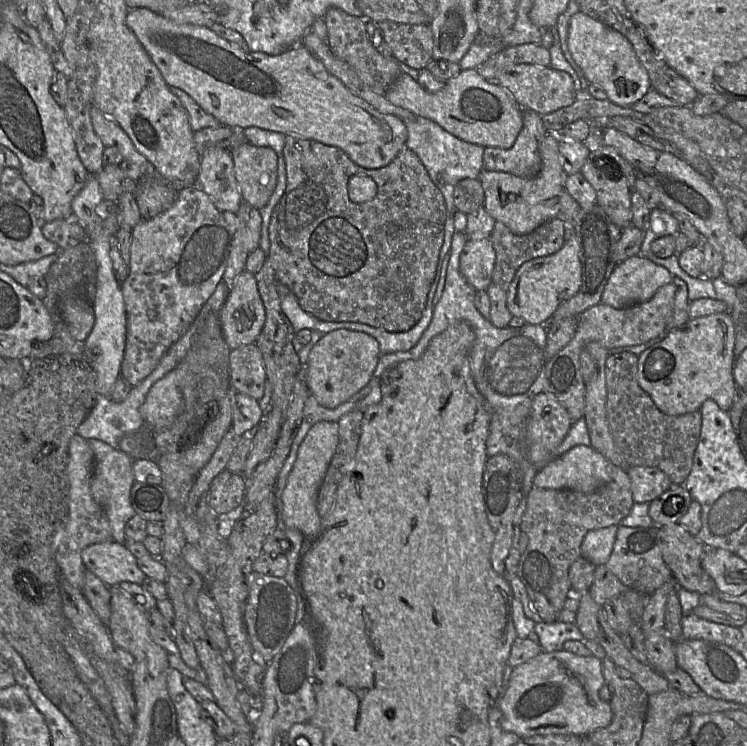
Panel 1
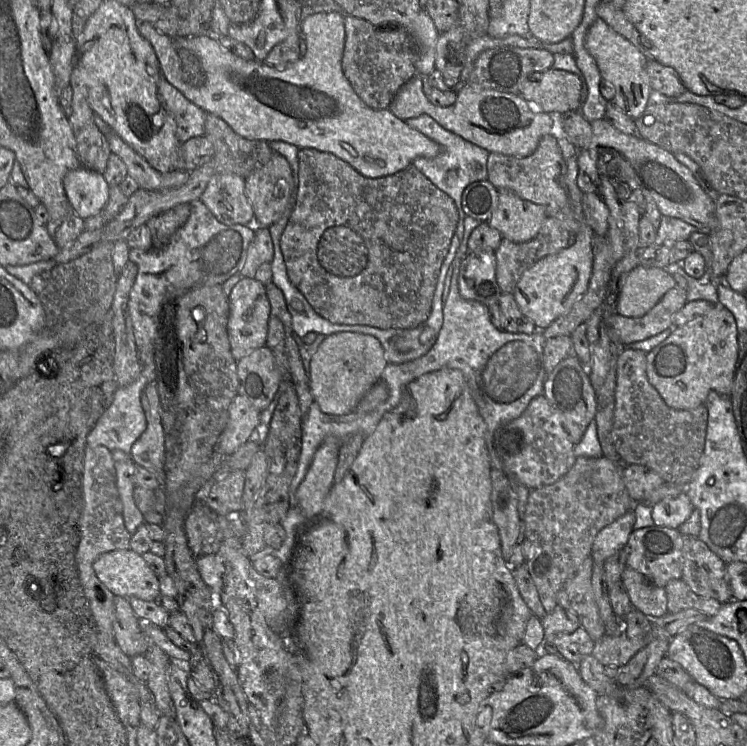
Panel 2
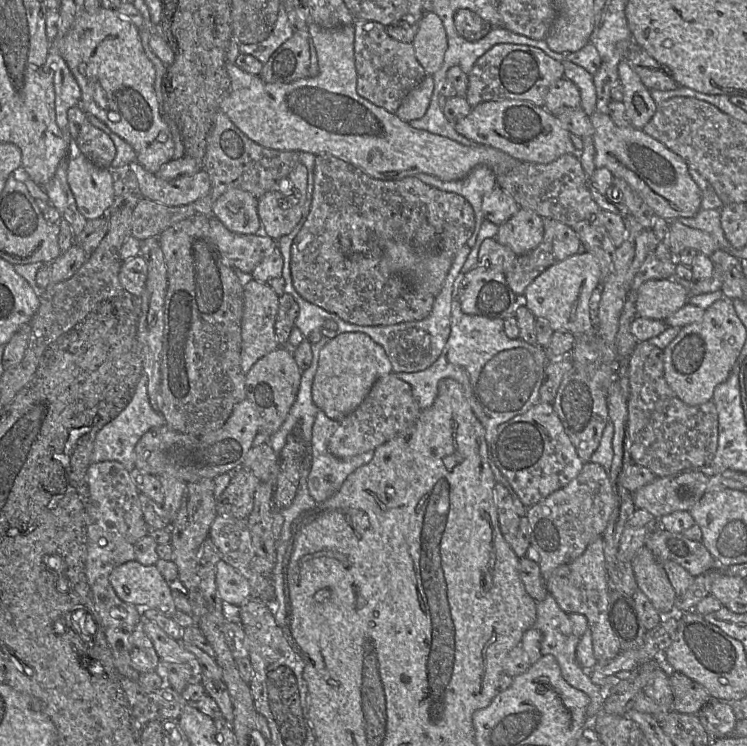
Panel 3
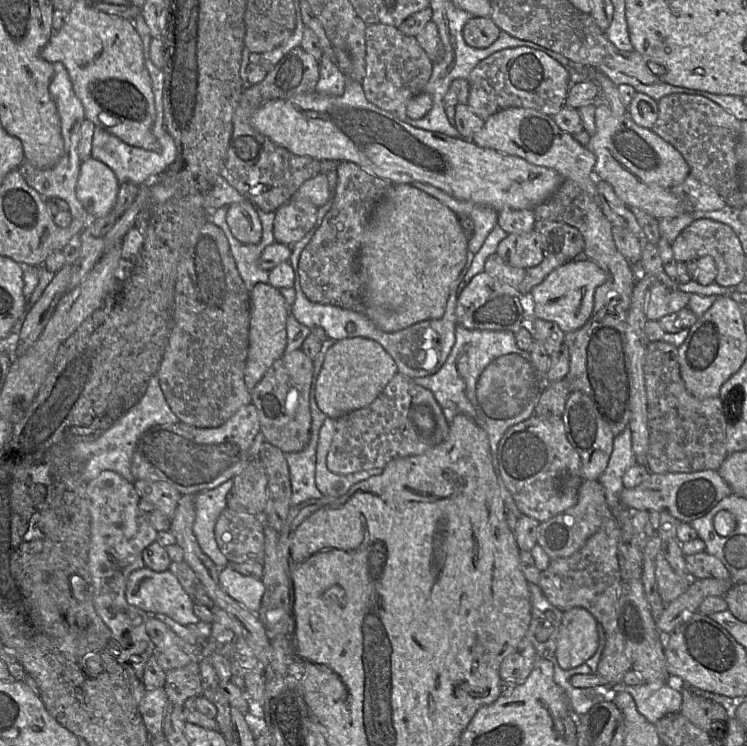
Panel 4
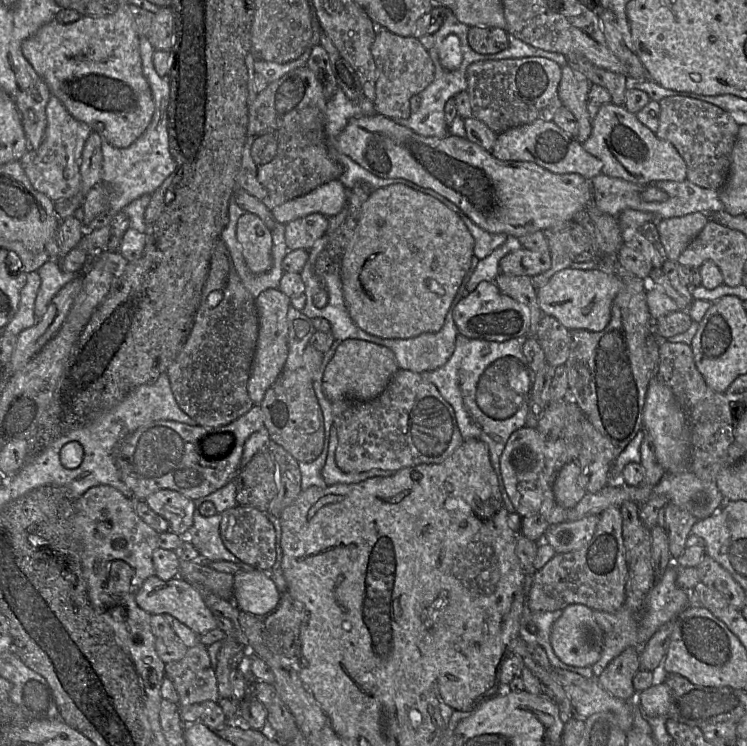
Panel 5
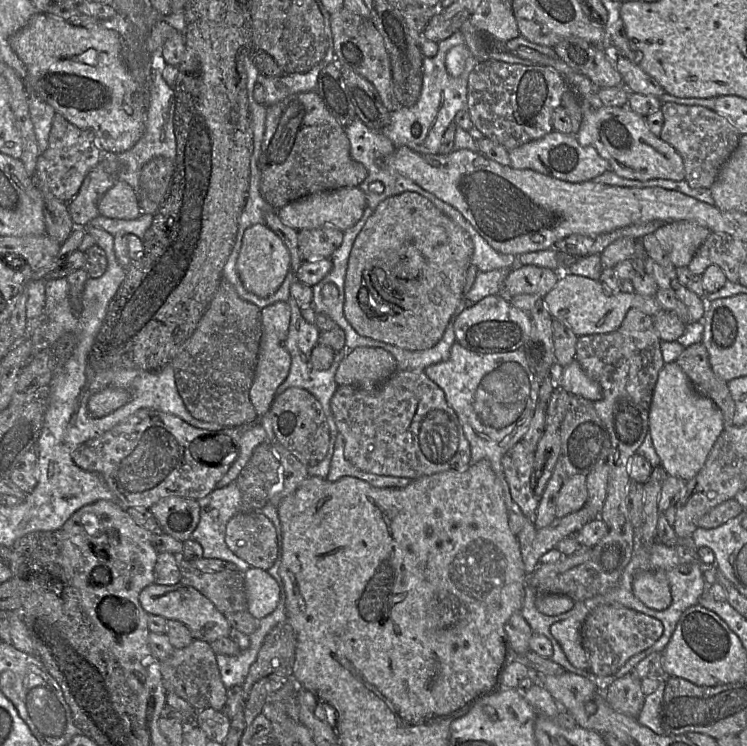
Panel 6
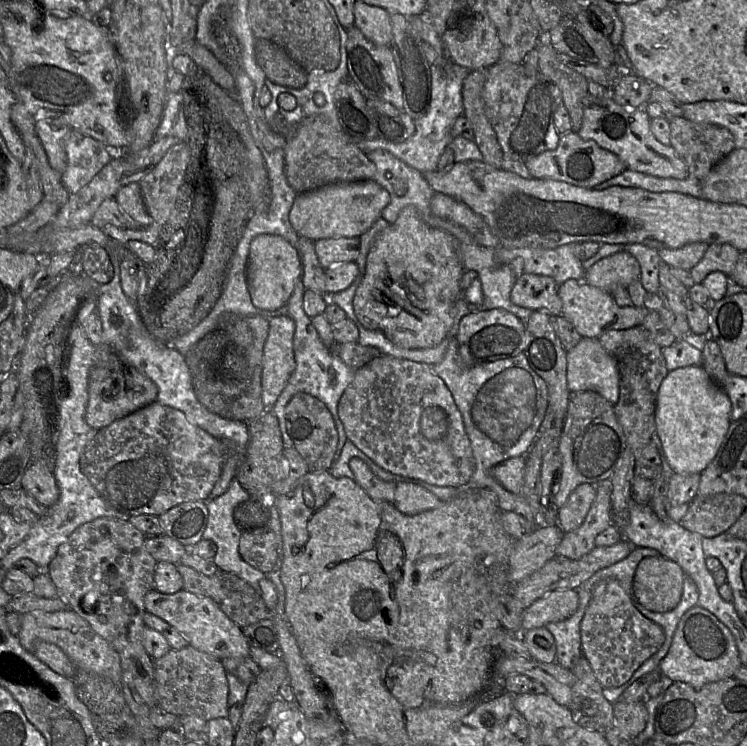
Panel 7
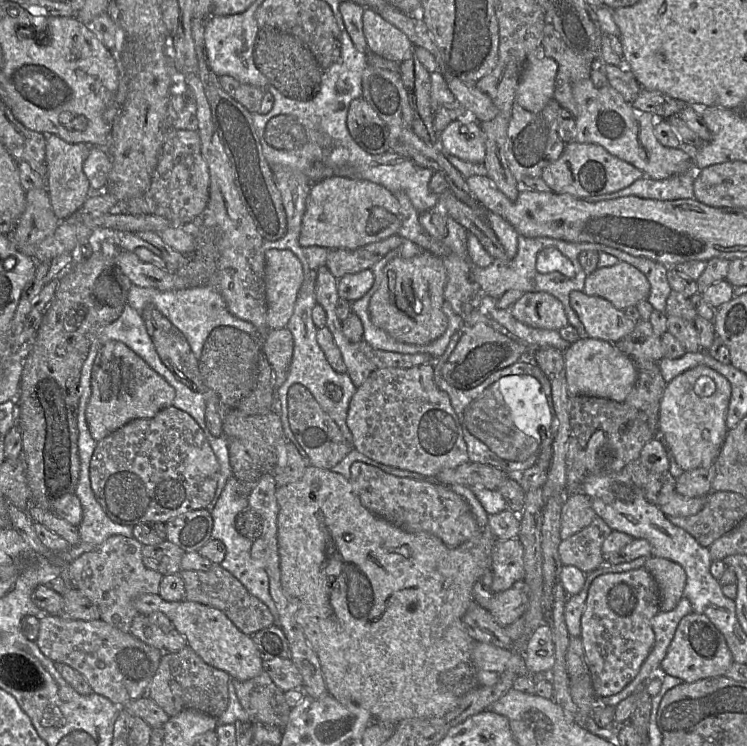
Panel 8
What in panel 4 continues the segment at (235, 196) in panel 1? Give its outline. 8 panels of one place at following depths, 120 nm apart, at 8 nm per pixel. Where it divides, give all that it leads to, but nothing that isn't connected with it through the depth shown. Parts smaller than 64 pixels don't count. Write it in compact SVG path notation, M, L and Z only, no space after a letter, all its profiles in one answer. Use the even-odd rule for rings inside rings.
M250 201L227 207L227 224L234 237L244 244L258 244L262 238L262 224L256 207Z

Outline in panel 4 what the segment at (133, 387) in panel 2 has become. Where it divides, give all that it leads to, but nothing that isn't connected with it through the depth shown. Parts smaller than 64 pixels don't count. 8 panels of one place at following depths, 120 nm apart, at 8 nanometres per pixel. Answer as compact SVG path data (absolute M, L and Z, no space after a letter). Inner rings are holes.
M154 376L150 379L142 398L96 440L71 443L71 455L78 462L79 471L86 483L96 478L101 472L111 470L133 484L131 460L140 436L153 426L179 422L179 418L173 413L163 395L158 378Z

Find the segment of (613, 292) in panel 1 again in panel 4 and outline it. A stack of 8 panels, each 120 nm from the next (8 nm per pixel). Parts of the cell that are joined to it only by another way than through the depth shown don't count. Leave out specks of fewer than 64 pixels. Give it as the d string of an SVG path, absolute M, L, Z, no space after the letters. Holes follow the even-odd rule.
M662 283L654 284L648 294L645 314L648 320L661 318L688 307L690 294L678 288L669 288Z

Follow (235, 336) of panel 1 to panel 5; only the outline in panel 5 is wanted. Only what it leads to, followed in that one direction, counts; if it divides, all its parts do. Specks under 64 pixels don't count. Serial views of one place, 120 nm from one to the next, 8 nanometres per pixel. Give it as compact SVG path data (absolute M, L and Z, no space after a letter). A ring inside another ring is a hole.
M266 289L255 298L255 303L259 319L259 330L257 345L247 382L247 391L253 403L259 405L266 391L282 373L288 357L289 324L287 313L291 301L286 294L278 289Z

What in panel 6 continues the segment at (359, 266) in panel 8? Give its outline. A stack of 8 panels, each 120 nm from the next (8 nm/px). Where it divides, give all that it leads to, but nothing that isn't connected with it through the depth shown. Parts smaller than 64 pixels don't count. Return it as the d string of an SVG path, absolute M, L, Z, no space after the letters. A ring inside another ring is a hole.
M326 225L315 229L304 229L297 233L298 247L304 261L330 259L341 245L343 232Z

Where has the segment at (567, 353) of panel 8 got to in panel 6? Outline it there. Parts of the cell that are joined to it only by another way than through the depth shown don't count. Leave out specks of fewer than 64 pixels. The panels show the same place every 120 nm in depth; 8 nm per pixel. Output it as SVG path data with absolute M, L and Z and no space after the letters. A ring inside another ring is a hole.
M575 359L556 375L556 384L571 395L582 396L593 402L603 397L599 383L589 378Z

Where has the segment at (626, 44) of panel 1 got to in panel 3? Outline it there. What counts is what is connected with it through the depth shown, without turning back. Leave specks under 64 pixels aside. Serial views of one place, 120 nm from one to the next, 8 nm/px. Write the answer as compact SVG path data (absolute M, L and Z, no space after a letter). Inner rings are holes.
M627 57L618 65L619 83L623 87L623 104L631 126L642 128L655 114L657 104L652 99L649 89L642 83L638 74L632 69Z

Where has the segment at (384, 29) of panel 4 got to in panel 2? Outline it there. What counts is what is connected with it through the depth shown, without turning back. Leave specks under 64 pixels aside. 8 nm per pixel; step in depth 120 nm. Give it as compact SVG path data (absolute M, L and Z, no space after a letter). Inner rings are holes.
M346 15L344 25L342 69L345 77L367 106L375 110L388 109L399 89L418 74L412 57L402 51L388 50L376 37L377 27L365 19Z

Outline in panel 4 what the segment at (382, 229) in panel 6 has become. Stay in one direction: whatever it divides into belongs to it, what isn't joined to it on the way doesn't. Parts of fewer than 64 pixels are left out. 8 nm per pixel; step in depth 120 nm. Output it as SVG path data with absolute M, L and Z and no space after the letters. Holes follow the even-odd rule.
M394 184L373 207L358 249L358 270L365 316L384 332L396 332L443 316L451 287L467 261L468 238L458 216L436 198L412 187Z

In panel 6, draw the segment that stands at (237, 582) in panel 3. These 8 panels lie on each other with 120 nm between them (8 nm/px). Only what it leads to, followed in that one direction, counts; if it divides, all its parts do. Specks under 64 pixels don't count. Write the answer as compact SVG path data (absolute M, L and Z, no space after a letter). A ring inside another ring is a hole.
M250 567L243 573L247 611L256 619L272 613L280 600L280 588L266 570Z

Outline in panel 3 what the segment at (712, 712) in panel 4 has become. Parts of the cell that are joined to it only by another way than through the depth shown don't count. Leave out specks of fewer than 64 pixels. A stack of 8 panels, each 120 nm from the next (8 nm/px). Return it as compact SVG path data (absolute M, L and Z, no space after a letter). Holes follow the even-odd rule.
M669 670L673 690L673 710L679 713L697 715L712 699L706 689L686 675Z

